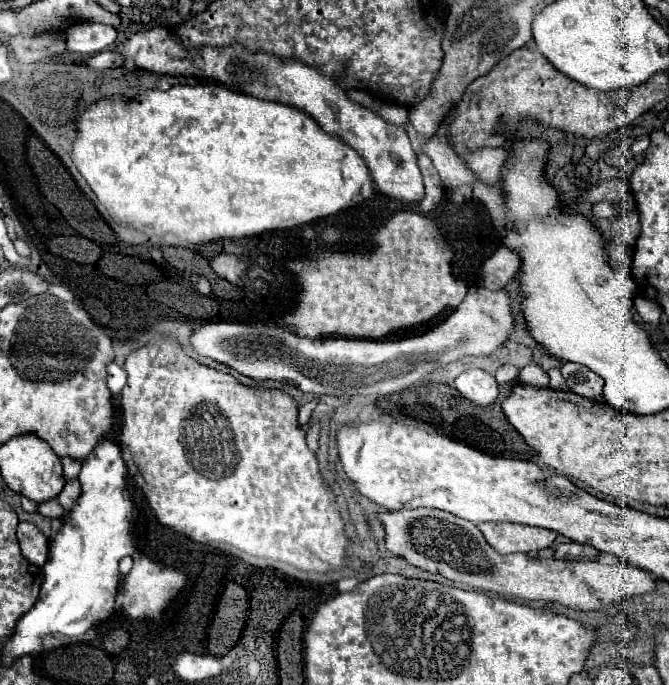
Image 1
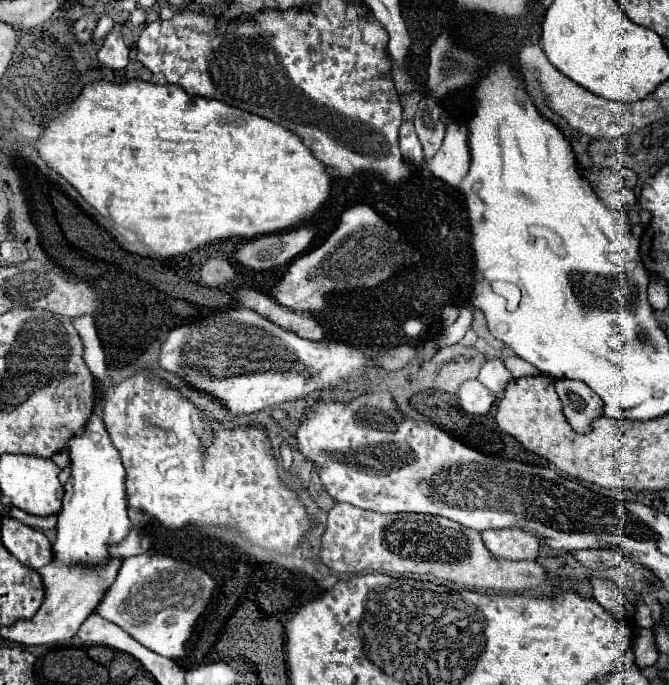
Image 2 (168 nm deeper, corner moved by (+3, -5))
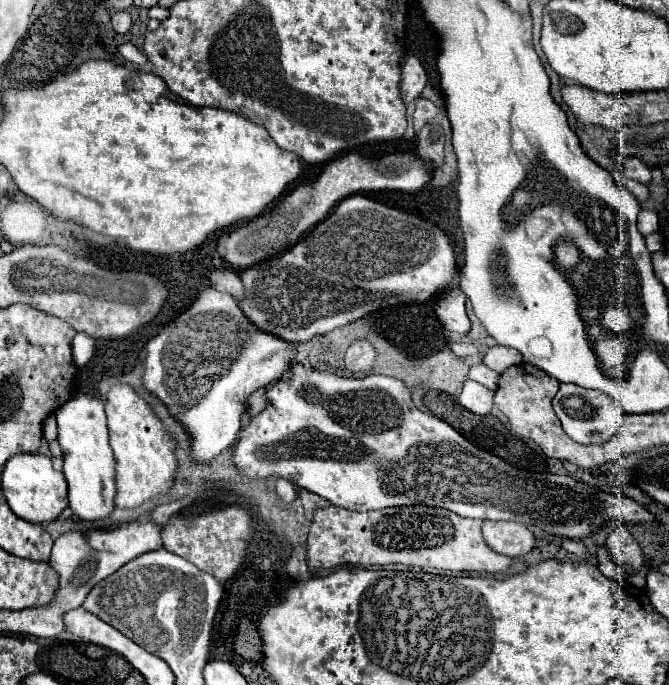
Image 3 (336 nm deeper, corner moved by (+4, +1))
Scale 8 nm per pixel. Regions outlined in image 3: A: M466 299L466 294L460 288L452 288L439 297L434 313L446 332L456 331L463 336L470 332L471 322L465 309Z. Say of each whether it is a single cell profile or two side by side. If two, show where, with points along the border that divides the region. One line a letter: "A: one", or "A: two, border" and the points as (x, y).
A: one

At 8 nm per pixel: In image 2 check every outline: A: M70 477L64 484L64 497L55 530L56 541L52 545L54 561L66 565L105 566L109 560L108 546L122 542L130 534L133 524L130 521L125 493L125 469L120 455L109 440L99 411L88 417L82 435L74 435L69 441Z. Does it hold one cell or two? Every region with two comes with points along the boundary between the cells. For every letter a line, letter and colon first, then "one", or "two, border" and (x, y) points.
A: one

